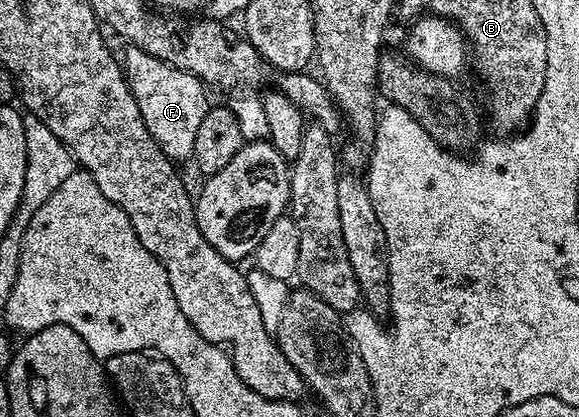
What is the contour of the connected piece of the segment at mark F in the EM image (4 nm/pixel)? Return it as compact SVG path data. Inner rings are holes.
M126 43L123 49L124 76L150 134L171 161L190 159L193 156L197 131L211 107L205 84L191 73L178 69L159 57L149 56L143 49L131 43Z

